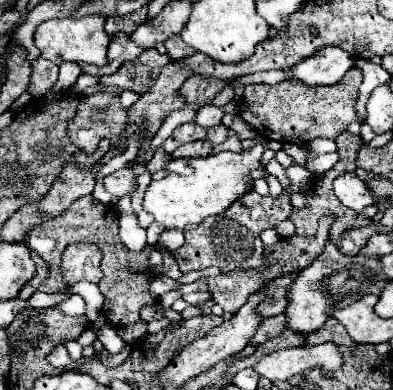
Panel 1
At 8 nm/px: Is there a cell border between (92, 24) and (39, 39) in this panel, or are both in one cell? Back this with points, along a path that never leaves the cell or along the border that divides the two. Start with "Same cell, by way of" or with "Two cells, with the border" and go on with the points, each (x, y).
Same cell, by way of (66, 23)

